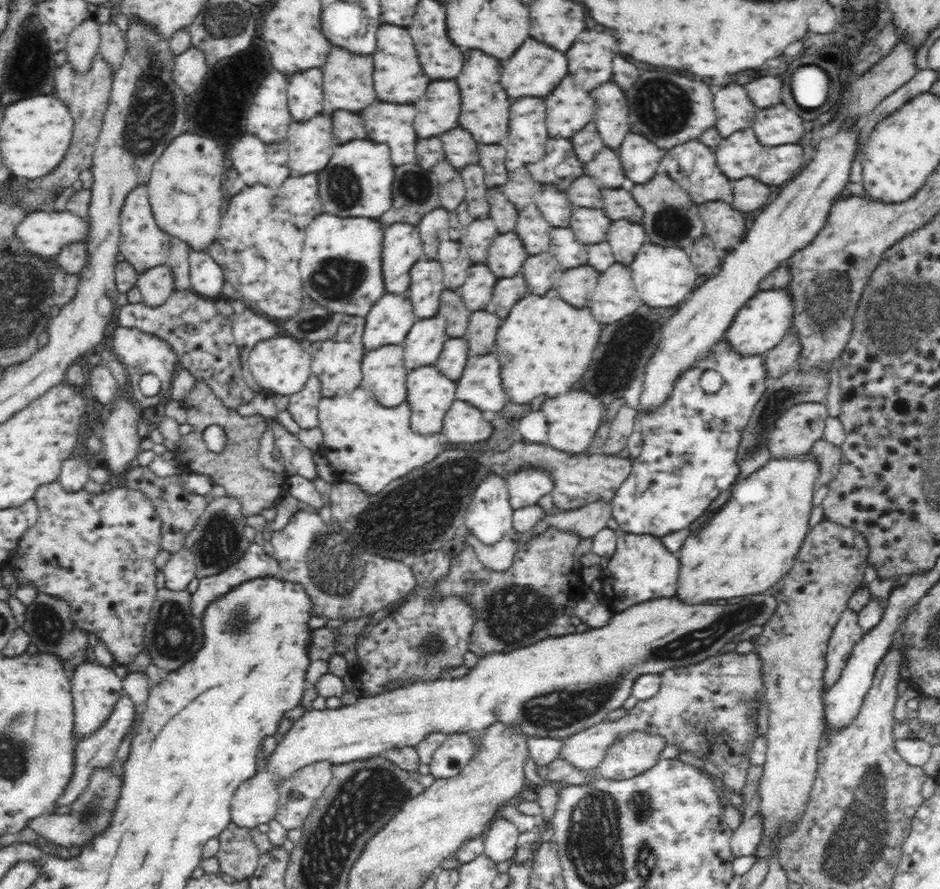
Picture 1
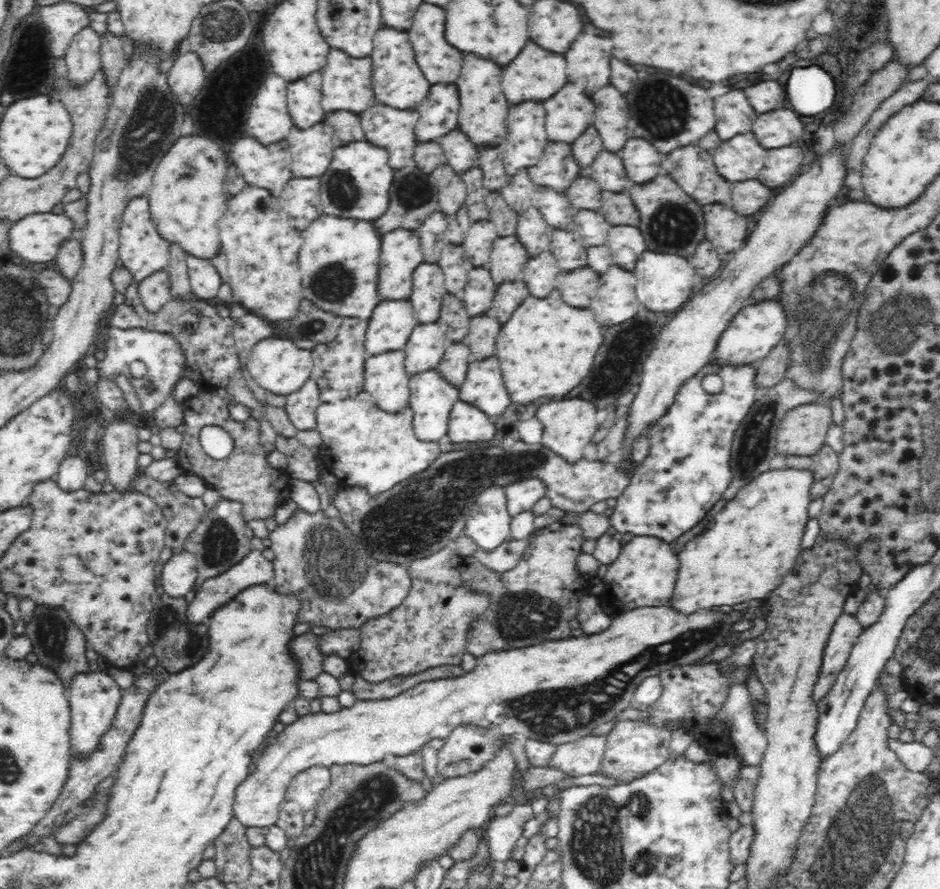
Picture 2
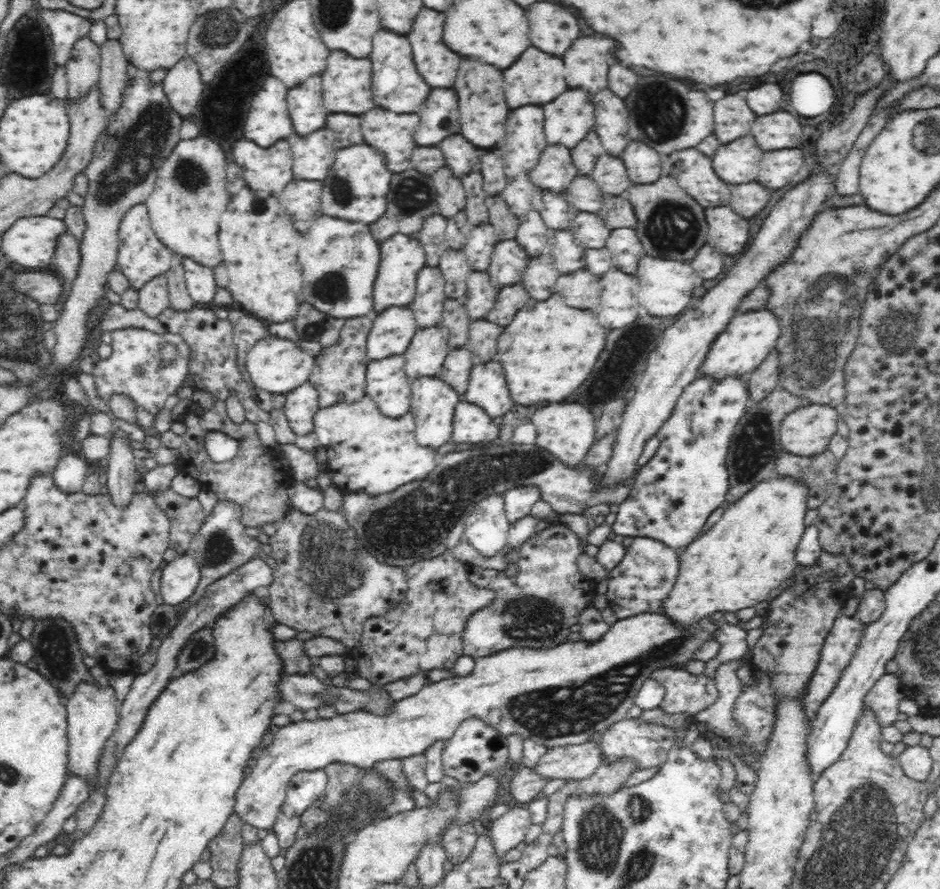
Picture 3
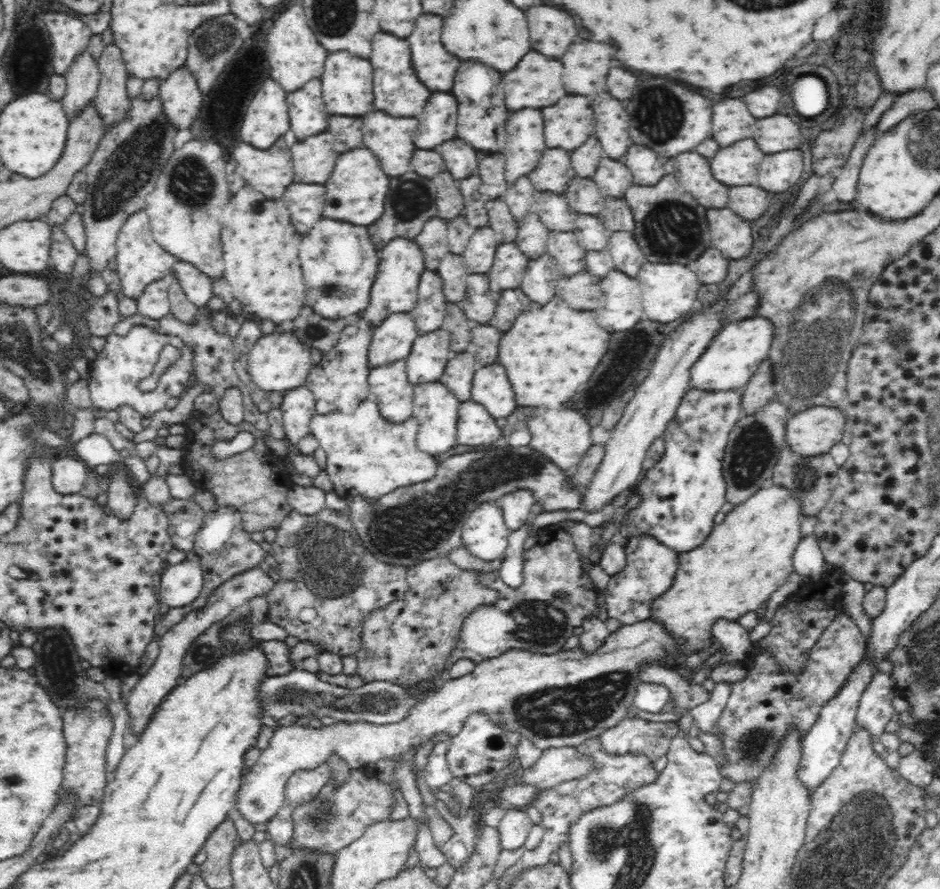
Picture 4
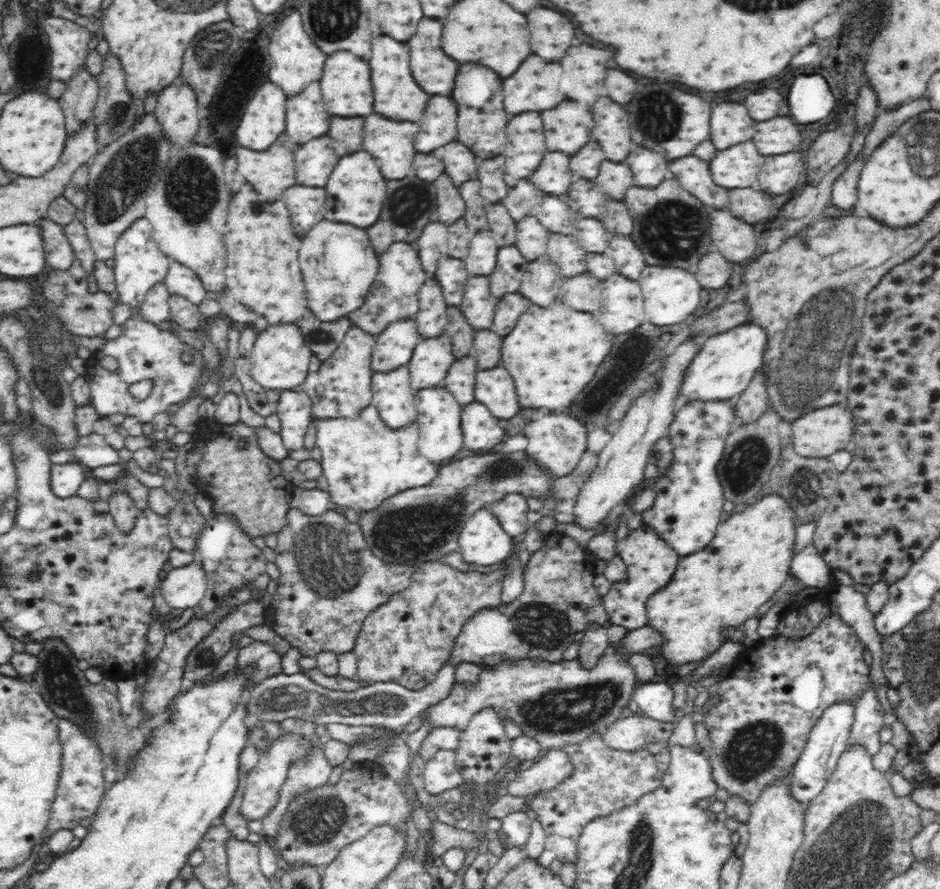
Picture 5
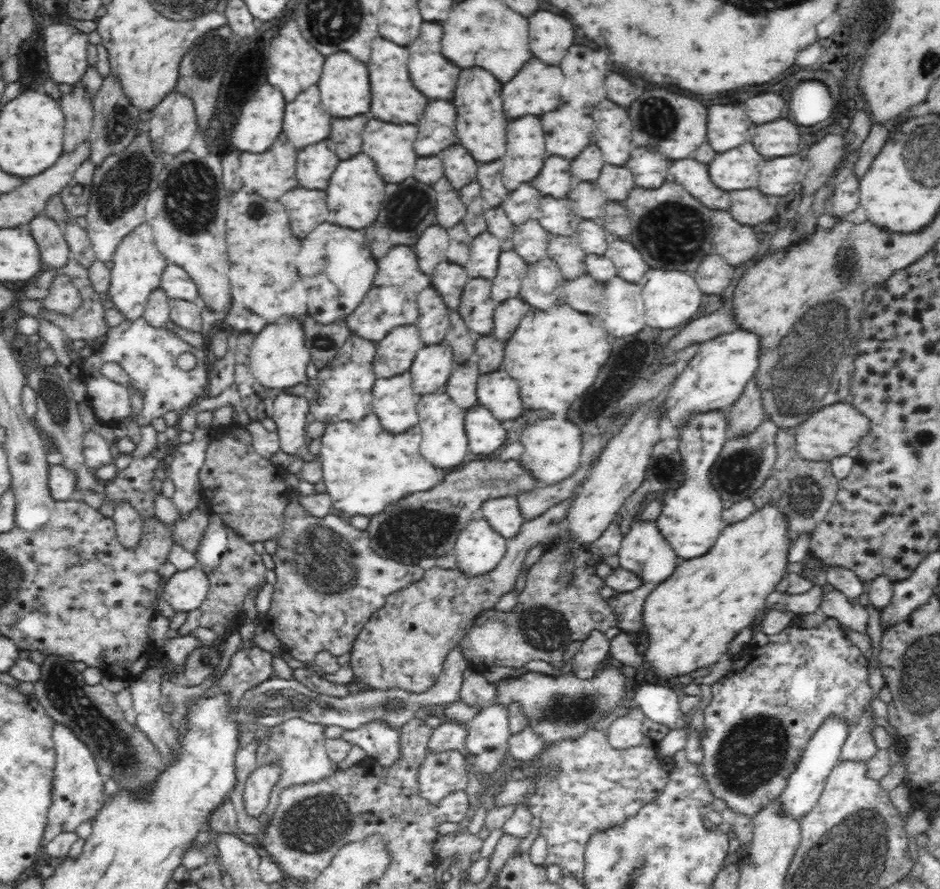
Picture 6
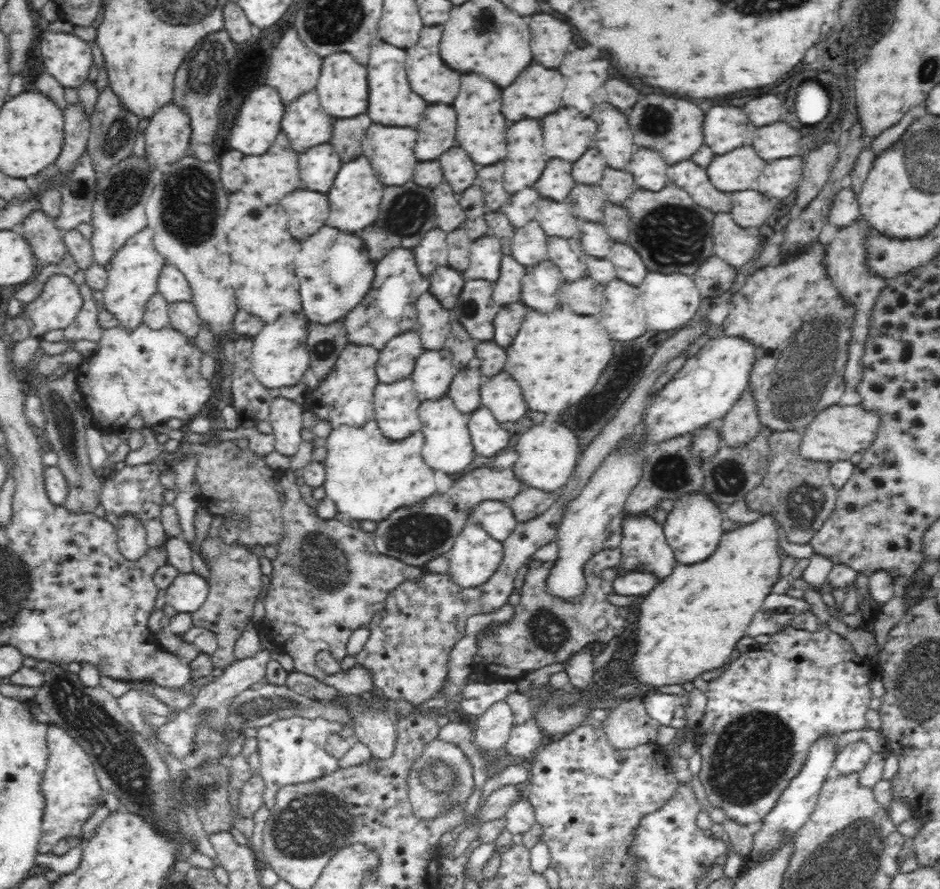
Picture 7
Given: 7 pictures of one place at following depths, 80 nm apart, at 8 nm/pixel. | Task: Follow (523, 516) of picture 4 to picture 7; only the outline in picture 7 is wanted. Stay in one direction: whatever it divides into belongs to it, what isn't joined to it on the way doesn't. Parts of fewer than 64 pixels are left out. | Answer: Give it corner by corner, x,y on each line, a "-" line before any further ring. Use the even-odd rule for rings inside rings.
482,501
474,507
469,522
481,525
494,540
502,543
518,524
507,501

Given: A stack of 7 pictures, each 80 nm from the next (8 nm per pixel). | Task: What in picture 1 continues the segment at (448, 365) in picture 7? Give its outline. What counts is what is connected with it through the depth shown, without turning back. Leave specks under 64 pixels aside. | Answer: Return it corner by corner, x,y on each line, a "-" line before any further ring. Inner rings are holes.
443,316
416,320
403,342
404,365
411,371
423,365
435,366
447,341

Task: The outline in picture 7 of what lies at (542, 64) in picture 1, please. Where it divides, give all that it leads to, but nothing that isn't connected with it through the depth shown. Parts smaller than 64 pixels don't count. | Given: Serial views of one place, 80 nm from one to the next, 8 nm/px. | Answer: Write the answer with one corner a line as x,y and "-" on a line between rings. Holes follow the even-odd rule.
540,64
528,66
512,86
502,90
502,112
506,120
524,120
526,116
530,118
544,118
550,112
556,112
562,108
562,92
564,92
564,82
558,70
548,70
542,68

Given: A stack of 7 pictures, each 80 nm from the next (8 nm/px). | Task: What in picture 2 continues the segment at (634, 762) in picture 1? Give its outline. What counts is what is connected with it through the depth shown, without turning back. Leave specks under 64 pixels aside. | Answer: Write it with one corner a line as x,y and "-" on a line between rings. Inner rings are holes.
630,719
616,720
612,732
608,734
601,770
603,769
610,777
632,781
632,778
649,773
666,762
670,756
668,748
671,740
672,732
665,728
656,728
654,724
634,722

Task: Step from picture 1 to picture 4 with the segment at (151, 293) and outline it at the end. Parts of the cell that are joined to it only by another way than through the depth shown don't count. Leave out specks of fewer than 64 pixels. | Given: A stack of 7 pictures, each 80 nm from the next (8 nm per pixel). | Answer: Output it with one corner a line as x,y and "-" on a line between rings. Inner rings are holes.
168,279
151,282
137,298
137,312
152,320
166,317
170,313
169,285

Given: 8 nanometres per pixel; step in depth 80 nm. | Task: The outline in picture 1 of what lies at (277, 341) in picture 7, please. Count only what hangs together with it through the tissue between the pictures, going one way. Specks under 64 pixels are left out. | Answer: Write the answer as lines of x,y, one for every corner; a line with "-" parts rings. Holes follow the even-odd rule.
269,338
260,341
249,354
248,368
250,375
248,380
256,382
260,387
271,391
273,395
282,396
293,395
304,388
306,382
312,375
311,371
312,356
305,349
303,341
296,338

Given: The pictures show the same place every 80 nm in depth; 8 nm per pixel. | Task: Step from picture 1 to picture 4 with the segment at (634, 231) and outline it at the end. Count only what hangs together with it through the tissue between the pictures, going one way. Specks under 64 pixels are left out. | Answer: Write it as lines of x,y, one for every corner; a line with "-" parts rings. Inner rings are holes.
614,232
610,238
607,248
610,248
610,254
614,258
614,264
620,272
626,272
628,276
638,274
640,264
646,262
642,250
638,248
636,240
632,238
630,232

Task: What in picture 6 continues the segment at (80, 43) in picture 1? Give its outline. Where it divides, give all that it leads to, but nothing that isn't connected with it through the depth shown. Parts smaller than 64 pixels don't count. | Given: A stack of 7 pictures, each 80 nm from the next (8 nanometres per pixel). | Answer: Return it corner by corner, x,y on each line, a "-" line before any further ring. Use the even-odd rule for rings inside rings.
78,83
72,94
62,96
60,106
66,116
66,148
74,152
78,145
89,142
89,134
93,126
93,102
83,85

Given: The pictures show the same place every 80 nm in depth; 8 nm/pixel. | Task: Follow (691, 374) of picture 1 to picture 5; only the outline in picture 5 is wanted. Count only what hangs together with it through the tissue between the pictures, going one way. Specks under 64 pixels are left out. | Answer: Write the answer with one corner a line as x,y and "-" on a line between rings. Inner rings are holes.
688,401
686,404
681,404
679,409
677,409
675,413
674,420
668,426
669,428
669,435
668,437
671,439
671,446
672,446
672,461
670,468
667,469
666,478
662,478
662,480
658,480
656,484
654,484
654,490
656,490
656,502
654,502
654,506
650,508
650,510
644,511
644,522
653,528
653,530
662,538
664,539
678,554
678,556
690,556
691,553
699,552
701,549
706,548
710,541
714,538
715,532
717,528
720,526
720,515
722,510
722,506
724,506
724,495
721,485
721,479
717,473
717,466
718,463
722,460
722,454
724,454
725,442
728,438
728,435
733,430
730,428
732,424
737,425
737,415
736,410
728,404
728,402
714,402
714,401

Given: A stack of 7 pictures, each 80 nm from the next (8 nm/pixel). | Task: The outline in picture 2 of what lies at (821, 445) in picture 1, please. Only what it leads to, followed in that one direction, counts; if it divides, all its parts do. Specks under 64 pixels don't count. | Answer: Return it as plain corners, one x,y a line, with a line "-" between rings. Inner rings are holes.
826,444
810,456
786,455
785,458
785,468
810,468
812,471
814,482
810,490
810,502
824,498
828,484
837,474
839,466
839,454

